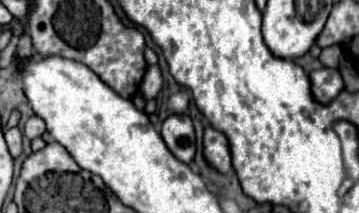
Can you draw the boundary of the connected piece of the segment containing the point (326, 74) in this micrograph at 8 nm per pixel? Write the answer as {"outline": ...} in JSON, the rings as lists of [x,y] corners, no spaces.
{"outline":[[[333,68],[313,70],[309,78],[311,78],[311,94],[321,104],[329,104],[343,90],[341,74]]]}

